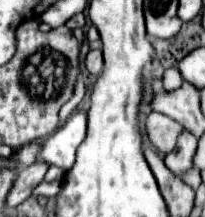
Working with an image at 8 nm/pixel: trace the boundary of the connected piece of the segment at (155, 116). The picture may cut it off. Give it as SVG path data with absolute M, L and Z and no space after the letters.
M152 112L146 120L146 130L150 142L156 146L160 154L168 154L170 150L176 148L178 134L182 134L184 126L180 122L174 122L172 118L166 118L164 114Z

